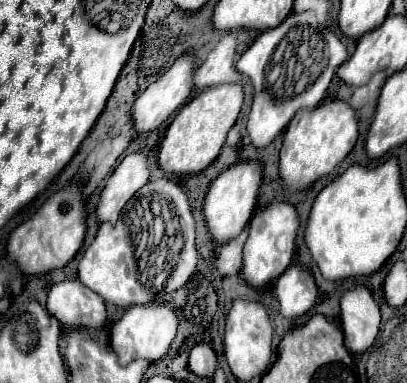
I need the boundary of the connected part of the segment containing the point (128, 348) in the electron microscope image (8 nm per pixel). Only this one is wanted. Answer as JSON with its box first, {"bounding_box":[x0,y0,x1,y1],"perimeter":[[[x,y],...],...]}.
{"bounding_box":[110,303,178,365],"perimeter":[[[150,303],[150,305],[134,305],[126,309],[120,321],[116,321],[110,329],[110,347],[118,357],[120,365],[126,365],[134,359],[146,359],[148,363],[160,361],[168,349],[170,343],[176,337],[176,327],[178,319],[174,313],[172,305],[160,305],[160,303]]]}

